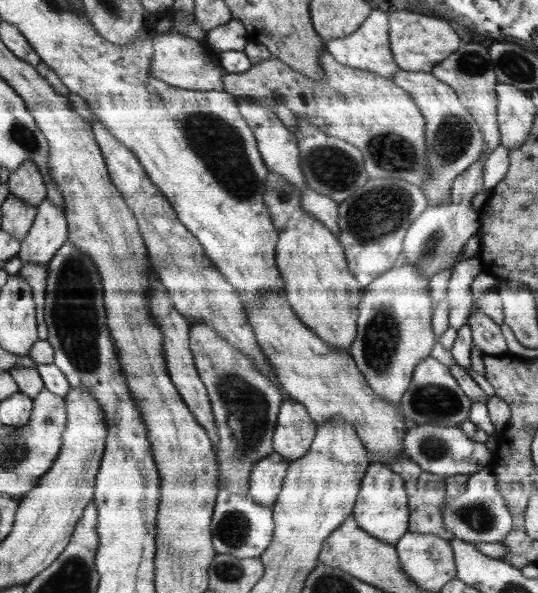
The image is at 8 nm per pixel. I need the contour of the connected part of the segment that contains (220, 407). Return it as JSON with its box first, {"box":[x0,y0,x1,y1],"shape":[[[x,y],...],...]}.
{"box":[189,321,284,497],"shape":[[[202,321],[190,327],[189,349],[200,380],[206,387],[218,430],[215,454],[221,479],[220,490],[247,497],[254,464],[274,452],[272,440],[279,408],[284,401],[282,391],[256,369],[248,355]]]}

